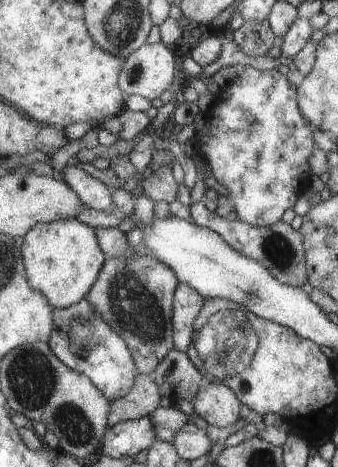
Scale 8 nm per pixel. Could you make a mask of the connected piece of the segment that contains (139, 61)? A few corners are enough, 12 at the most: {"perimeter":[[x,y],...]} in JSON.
{"perimeter":[[162,42],[140,45],[123,60],[125,96],[162,96],[174,56]]}

